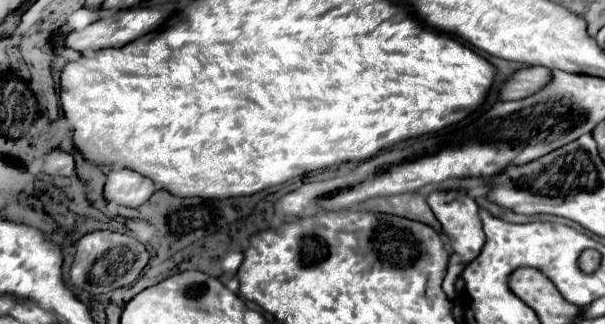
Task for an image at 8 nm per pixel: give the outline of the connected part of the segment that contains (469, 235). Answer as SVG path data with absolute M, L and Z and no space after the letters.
M434 190L428 194L428 206L442 224L442 230L452 238L452 248L458 256L462 256L462 262L474 260L486 242L482 222L478 216L478 204L474 202L474 198L470 198L462 190Z

